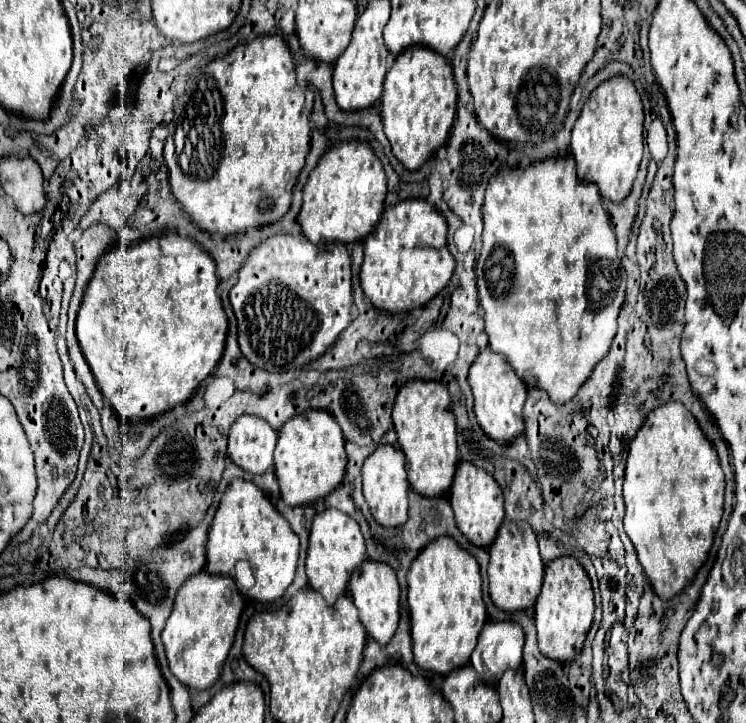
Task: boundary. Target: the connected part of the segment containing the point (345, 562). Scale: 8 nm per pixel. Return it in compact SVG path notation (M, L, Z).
M327 508L313 516L305 568L309 586L317 590L327 600L327 604L335 604L335 600L347 592L349 576L363 560L365 560L365 542L359 524L351 516L335 508Z

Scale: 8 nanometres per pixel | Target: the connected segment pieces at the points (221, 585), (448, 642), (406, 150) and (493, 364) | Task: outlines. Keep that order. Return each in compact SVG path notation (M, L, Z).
M197 572L179 588L173 612L163 630L163 644L171 672L193 690L207 690L221 674L221 666L235 640L237 622L243 610L243 596L231 576Z
M441 536L415 558L407 582L415 662L425 670L441 674L469 664L477 634L487 622L487 610L481 596L481 574L475 556L463 552L455 540Z
M415 44L395 58L383 84L381 116L393 154L407 170L417 170L431 152L447 142L455 120L455 108L457 86L453 80L453 68L445 56Z
M489 348L479 350L479 356L475 358L475 362L469 368L467 380L469 380L471 394L473 394L473 412L481 424L483 432L501 444L513 442L523 432L523 414L521 412L523 412L525 398L527 398L527 386L523 384L523 380L519 380L515 370Z

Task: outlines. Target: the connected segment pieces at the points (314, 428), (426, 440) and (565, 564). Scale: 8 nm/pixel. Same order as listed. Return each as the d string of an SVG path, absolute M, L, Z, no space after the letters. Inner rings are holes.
M307 410L293 416L279 428L279 440L275 448L275 476L279 480L285 504L305 506L325 498L341 484L345 466L347 456L343 432L329 412Z
M409 380L395 398L393 426L397 432L399 448L405 452L405 470L413 490L423 496L443 496L451 488L457 468L457 432L455 418L449 410L451 400L447 386L437 380Z
M561 556L545 566L545 578L535 602L535 624L539 650L559 662L571 662L581 654L581 646L593 622L593 590L585 568L573 556Z

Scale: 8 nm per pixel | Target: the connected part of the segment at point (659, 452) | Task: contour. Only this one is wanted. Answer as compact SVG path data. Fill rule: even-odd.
M667 402L655 408L647 416L643 428L637 430L629 444L623 500L625 500L625 532L631 538L643 572L649 578L651 588L661 598L673 598L695 576L701 564L707 560L707 552L713 544L715 530L723 514L723 470L715 446L707 440L699 428L695 416L687 412L681 402Z

